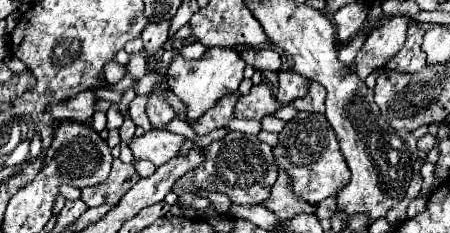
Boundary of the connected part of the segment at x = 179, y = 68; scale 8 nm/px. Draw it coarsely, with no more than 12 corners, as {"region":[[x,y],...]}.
{"region":[[209,48],[201,63],[176,55],[168,85],[198,119],[238,91],[246,63],[236,49]]}

